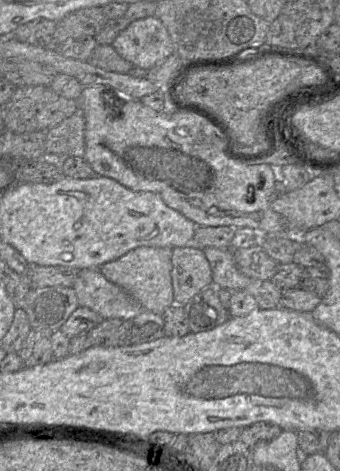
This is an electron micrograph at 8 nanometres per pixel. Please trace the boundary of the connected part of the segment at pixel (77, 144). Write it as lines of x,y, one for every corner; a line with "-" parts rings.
80,109
45,132
44,151
84,158
85,119

